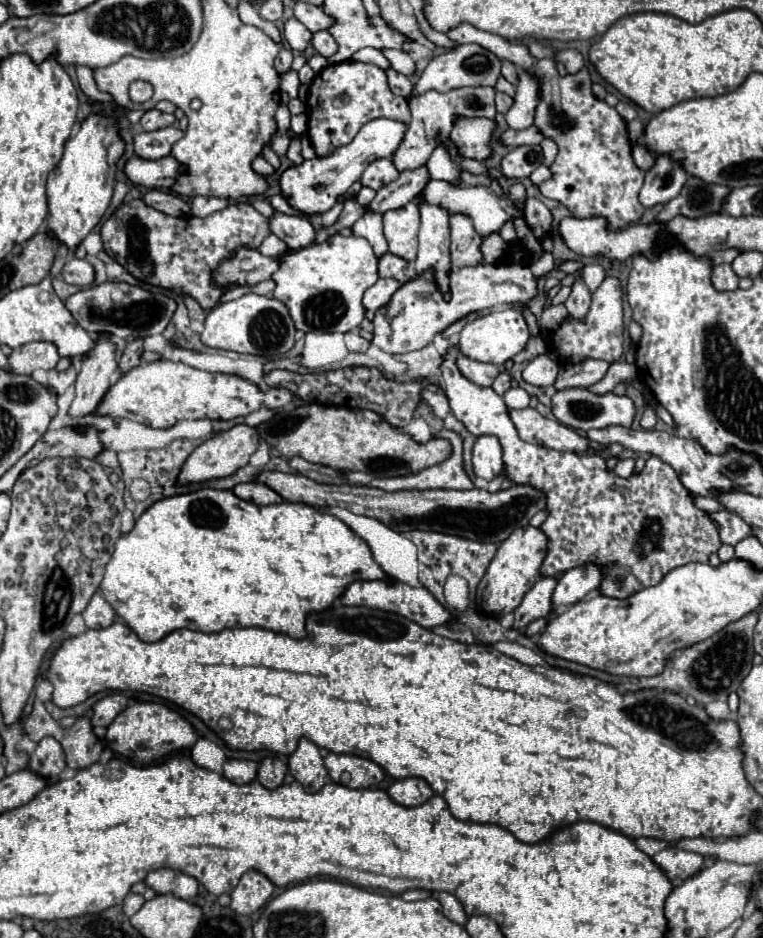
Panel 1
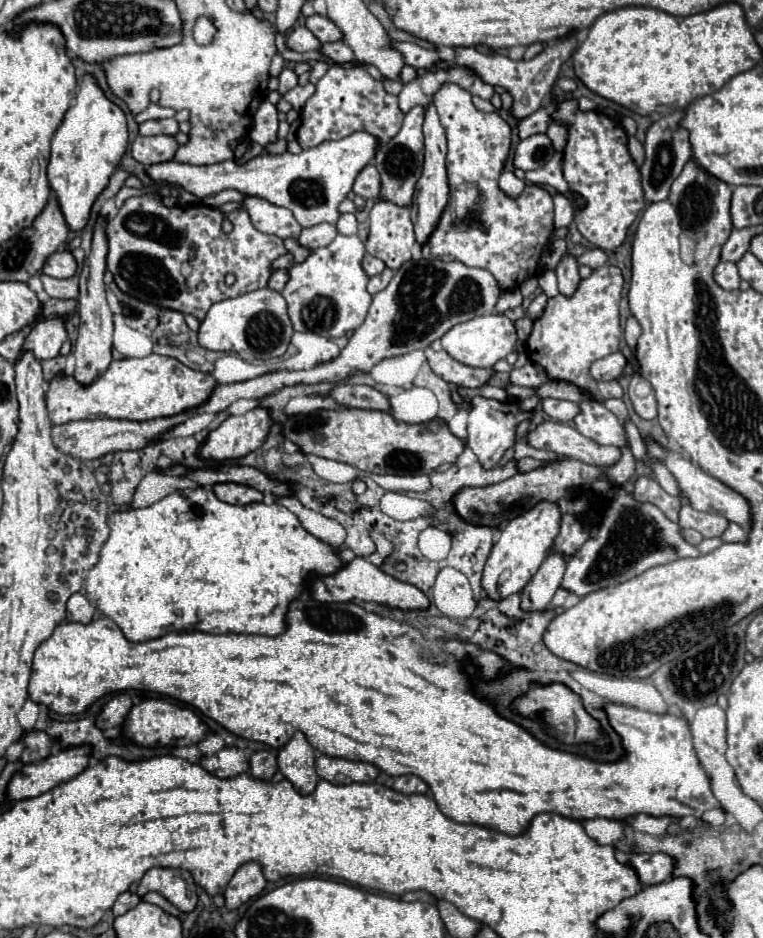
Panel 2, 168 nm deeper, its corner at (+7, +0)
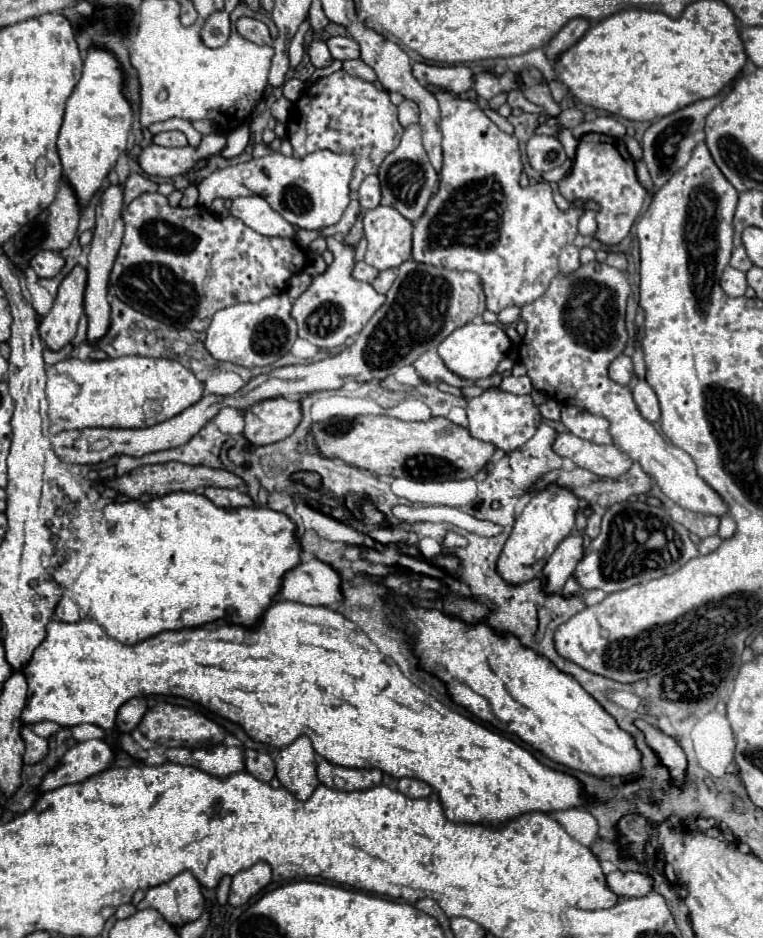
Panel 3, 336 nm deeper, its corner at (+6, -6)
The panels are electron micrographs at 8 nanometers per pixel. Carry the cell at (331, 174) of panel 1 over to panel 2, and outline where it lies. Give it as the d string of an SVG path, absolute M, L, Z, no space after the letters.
M352 133L338 141L324 141L318 147L300 151L298 155L258 155L246 163L222 161L216 165L184 165L176 161L158 163L148 167L148 175L154 181L168 181L184 187L198 199L206 199L224 189L236 189L244 195L262 197L274 205L286 207L294 213L296 221L306 229L318 223L336 225L340 211L338 205L352 191L352 183L362 167L366 167L378 149L378 141L370 133Z

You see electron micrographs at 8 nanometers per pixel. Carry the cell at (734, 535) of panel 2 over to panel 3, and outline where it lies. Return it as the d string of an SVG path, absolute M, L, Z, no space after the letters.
M729 515L721 517L721 525L719 525L719 537L721 537L721 539L731 539L731 537L735 535L735 531L737 531L735 521L733 521Z

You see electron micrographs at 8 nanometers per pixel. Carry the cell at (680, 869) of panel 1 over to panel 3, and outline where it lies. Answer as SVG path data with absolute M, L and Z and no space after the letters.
M615 871L607 875L607 885L621 897L643 897L653 891L653 877L639 871Z

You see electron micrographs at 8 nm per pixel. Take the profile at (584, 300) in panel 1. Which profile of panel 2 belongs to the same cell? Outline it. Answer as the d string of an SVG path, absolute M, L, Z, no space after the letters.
M564 253L560 263L556 265L556 275L558 275L558 287L562 295L572 295L580 283L578 275L578 261L574 255Z

